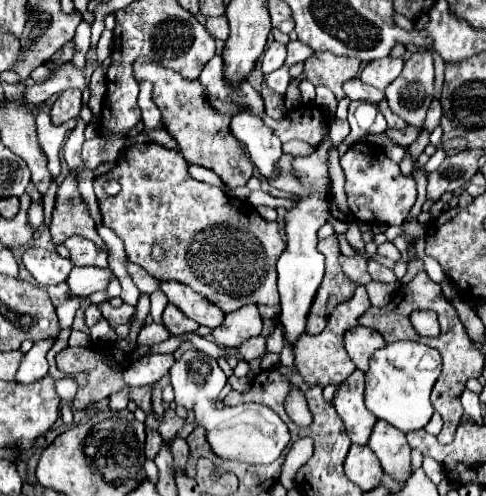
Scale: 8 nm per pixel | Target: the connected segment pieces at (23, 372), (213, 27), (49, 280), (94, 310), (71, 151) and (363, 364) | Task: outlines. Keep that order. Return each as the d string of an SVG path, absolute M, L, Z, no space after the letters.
M54 336L34 342L32 350L28 354L24 354L24 360L22 360L20 368L18 368L16 380L22 382L22 384L30 384L32 380L40 380L42 376L46 376L48 374L46 354L48 354L48 350L52 346L54 346Z
M208 16L206 18L206 30L214 36L214 38L218 38L218 40L226 40L228 38L228 20L224 18L224 16Z
M28 248L22 254L22 264L38 284L60 284L72 270L70 260L64 260L56 252L48 252L44 248Z
M90 304L90 306L86 306L84 320L86 320L86 326L88 326L88 328L92 328L100 318L102 318L102 312L100 312L100 306L98 306L98 304Z
M76 116L76 126L74 126L74 130L70 130L70 134L68 134L66 142L64 142L64 160L66 160L70 170L82 166L80 148L84 144L84 128L86 128L84 120L80 116Z
M354 326L344 334L344 348L346 348L350 360L356 364L356 368L362 372L366 372L372 352L382 348L384 344L386 342L380 332L374 332L364 326Z

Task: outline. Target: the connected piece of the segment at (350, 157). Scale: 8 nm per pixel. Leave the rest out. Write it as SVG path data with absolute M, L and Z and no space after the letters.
M356 142L340 158L340 166L346 176L346 196L350 214L358 222L370 226L382 222L388 226L400 226L416 202L416 182L412 176L402 176L400 168L390 162L382 148L366 142Z

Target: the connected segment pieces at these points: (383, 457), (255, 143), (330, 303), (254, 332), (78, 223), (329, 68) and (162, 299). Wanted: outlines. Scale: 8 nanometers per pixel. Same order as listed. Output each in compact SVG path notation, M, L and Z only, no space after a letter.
M378 420L372 428L368 446L378 456L384 472L392 474L396 480L406 480L410 470L410 446L406 444L406 438L402 432L398 432L394 426Z
M236 114L230 122L230 132L240 142L244 142L250 160L264 178L274 178L278 172L278 162L282 158L282 142L264 126L264 122L250 114Z
M336 236L320 240L318 250L326 256L326 274L324 274L324 280L318 288L318 296L314 298L314 306L308 316L308 324L306 324L308 334L320 334L326 328L328 316L334 310L334 306L350 300L356 288L356 284L350 282L340 270L340 264L338 264L340 248L338 248Z
M246 306L238 312L226 314L224 322L212 330L214 340L224 348L234 348L248 340L250 336L260 336L262 332L262 318L258 306Z
M70 172L58 186L54 216L58 216L58 246L64 244L66 238L78 234L82 238L92 240L98 248L108 252L108 246L98 236L96 224L88 212L88 206L78 192L78 172Z
M316 52L304 62L304 78L314 86L326 86L338 100L344 98L342 84L354 78L360 70L360 60L334 56L330 52Z
M156 290L152 296L150 296L150 300L152 300L152 318L156 320L156 322L162 322L162 312L164 312L164 308L166 308L166 304L168 304L168 298L164 296L164 292L162 290Z

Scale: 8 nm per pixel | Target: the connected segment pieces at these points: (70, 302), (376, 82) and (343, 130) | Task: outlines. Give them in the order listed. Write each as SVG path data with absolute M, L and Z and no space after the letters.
M68 298L64 304L60 304L60 306L56 308L56 312L58 312L58 322L60 322L60 330L72 326L72 320L74 320L74 314L76 314L78 306L80 306L80 300Z
M386 56L382 60L368 62L366 68L362 70L360 78L362 78L364 84L370 84L378 90L384 90L394 78L398 78L398 74L402 72L402 66L404 66L404 60Z
M334 118L334 120L330 122L330 140L332 140L332 144L338 146L338 144L348 136L348 132L350 132L350 124L348 124L348 120Z

